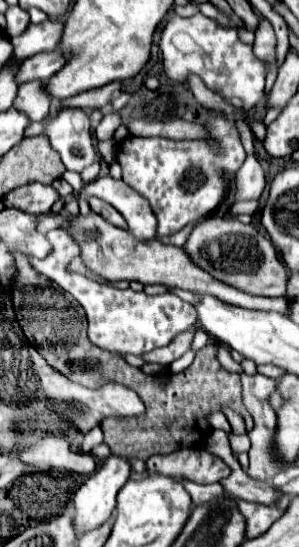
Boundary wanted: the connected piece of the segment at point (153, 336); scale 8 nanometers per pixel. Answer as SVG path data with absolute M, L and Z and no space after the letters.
M53 229L47 233L47 239L51 241L51 253L45 259L37 259L33 255L27 255L29 265L39 271L41 275L49 277L57 285L61 285L65 291L69 291L85 309L87 321L89 321L89 339L93 345L117 353L117 355L145 355L157 347L165 347L177 333L189 329L197 321L195 307L191 303L181 301L173 293L165 295L145 295L143 291L137 293L133 289L115 289L111 285L101 285L85 275L79 273L67 273L69 261L79 255L79 247L69 235L67 229Z

